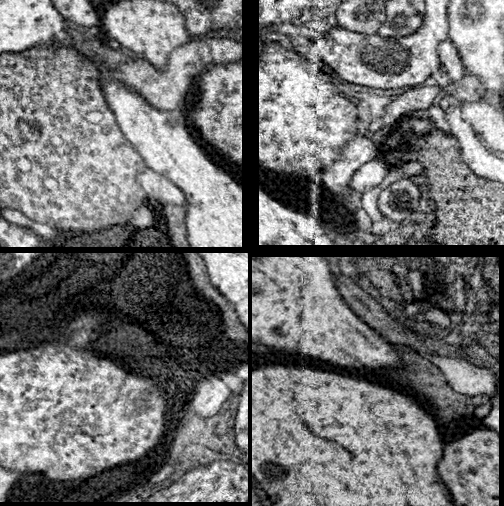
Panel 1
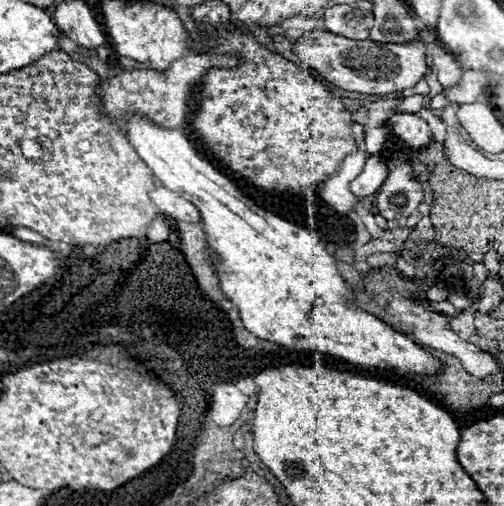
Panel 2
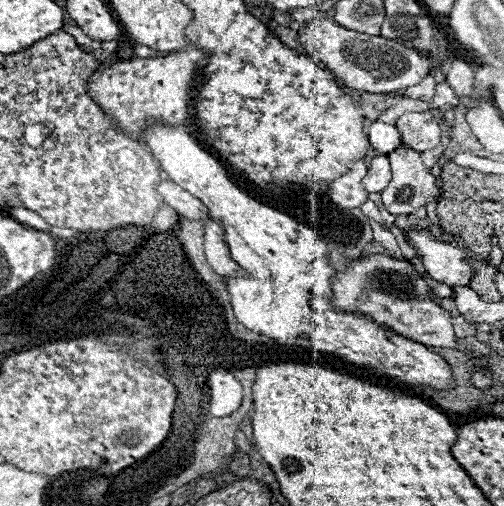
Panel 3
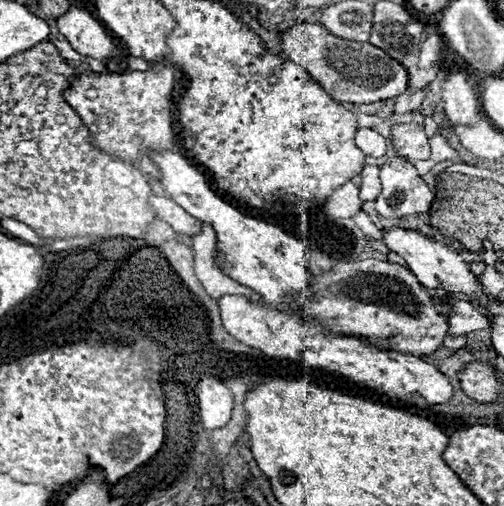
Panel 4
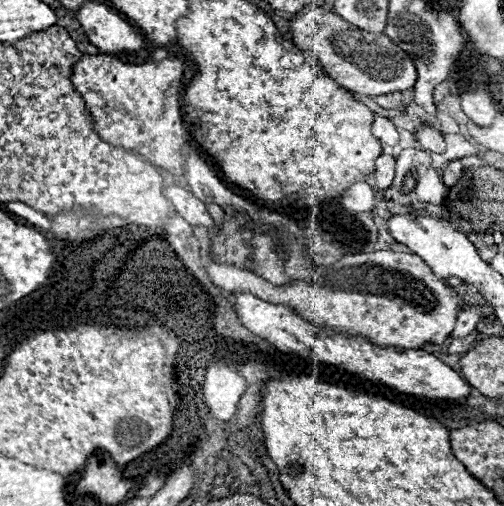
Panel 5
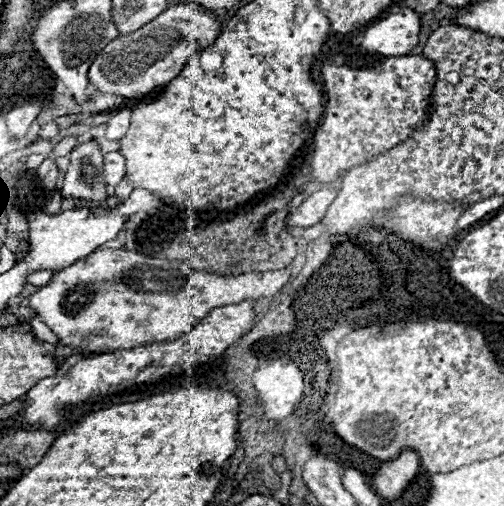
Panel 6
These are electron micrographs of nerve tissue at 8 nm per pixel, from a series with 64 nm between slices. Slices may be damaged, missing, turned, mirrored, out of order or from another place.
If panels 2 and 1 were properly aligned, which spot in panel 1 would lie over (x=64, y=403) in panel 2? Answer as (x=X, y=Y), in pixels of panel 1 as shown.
(x=49, y=388)

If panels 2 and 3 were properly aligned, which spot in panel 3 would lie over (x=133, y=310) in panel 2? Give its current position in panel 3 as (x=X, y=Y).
(x=133, y=299)

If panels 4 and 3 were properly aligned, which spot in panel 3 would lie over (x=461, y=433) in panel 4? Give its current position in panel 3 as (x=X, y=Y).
(x=469, y=425)

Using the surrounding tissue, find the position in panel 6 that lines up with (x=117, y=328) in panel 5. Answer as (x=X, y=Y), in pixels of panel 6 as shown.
(x=386, y=328)

